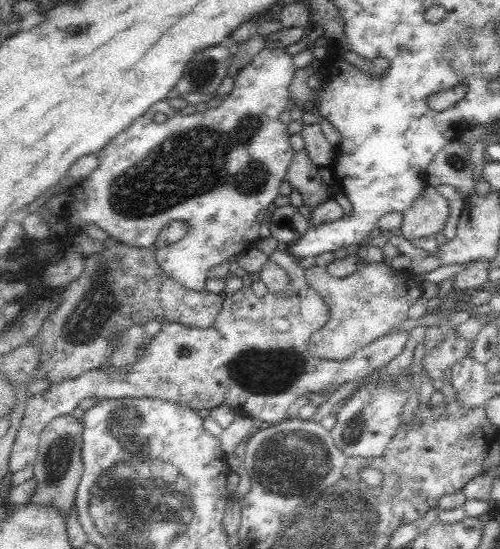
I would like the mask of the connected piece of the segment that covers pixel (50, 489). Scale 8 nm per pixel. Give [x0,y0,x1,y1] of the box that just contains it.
[27,415,83,520]

